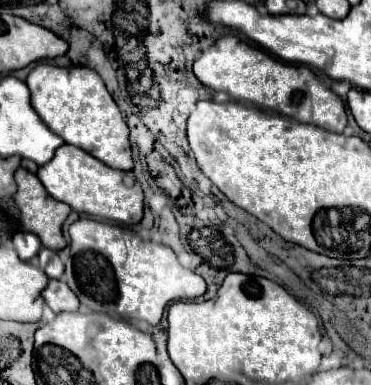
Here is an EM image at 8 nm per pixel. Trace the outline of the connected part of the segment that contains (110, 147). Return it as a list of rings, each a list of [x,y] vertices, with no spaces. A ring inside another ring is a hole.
[[[38,64],[28,74],[26,84],[30,88],[32,106],[36,114],[66,144],[86,150],[88,154],[108,164],[110,168],[132,170],[132,150],[130,150],[130,140],[128,140],[128,126],[114,98],[108,94],[98,72],[86,66],[60,68],[60,66],[50,66],[50,64]]]

